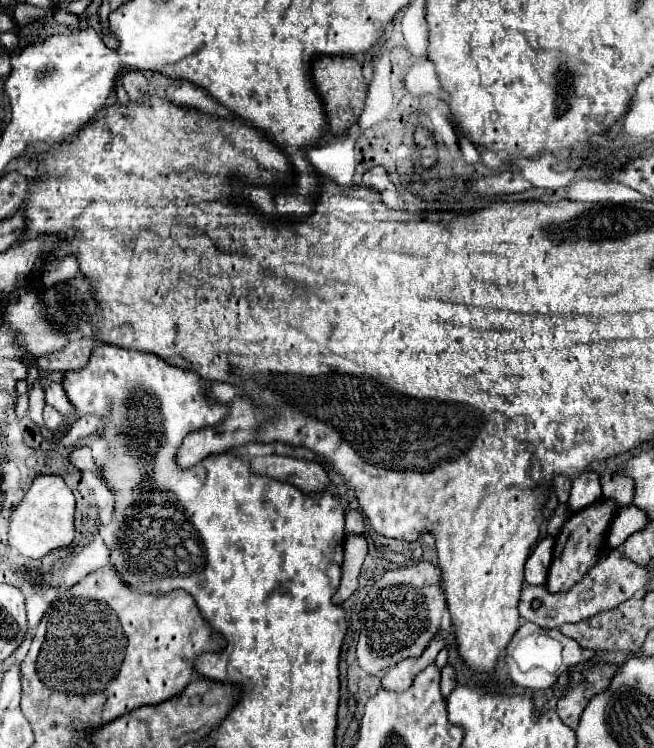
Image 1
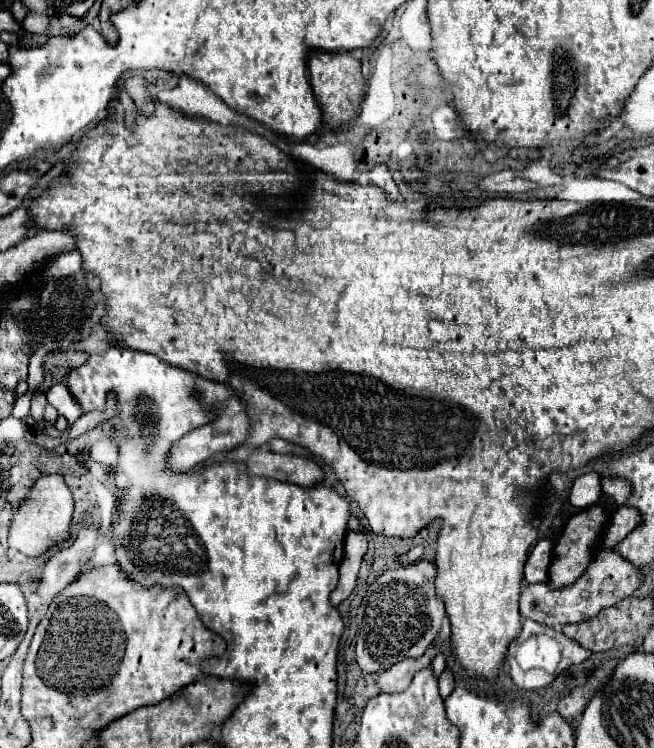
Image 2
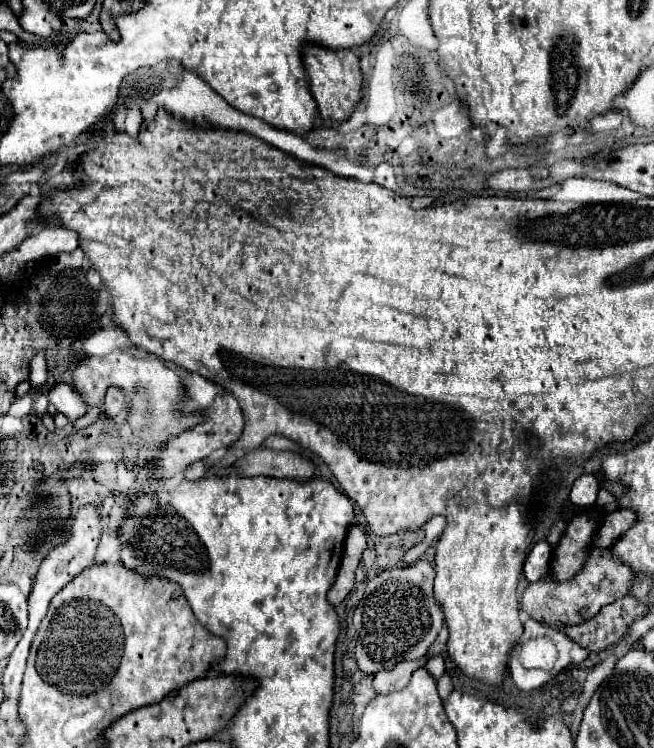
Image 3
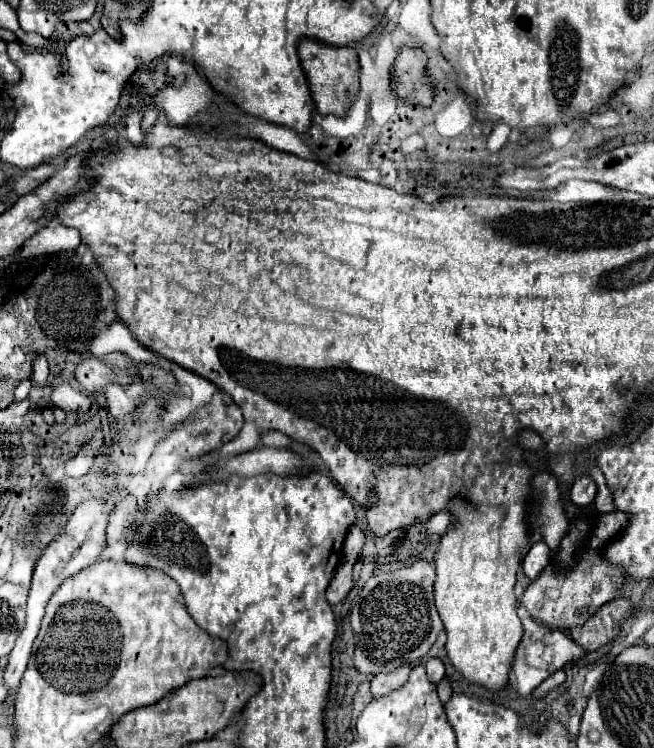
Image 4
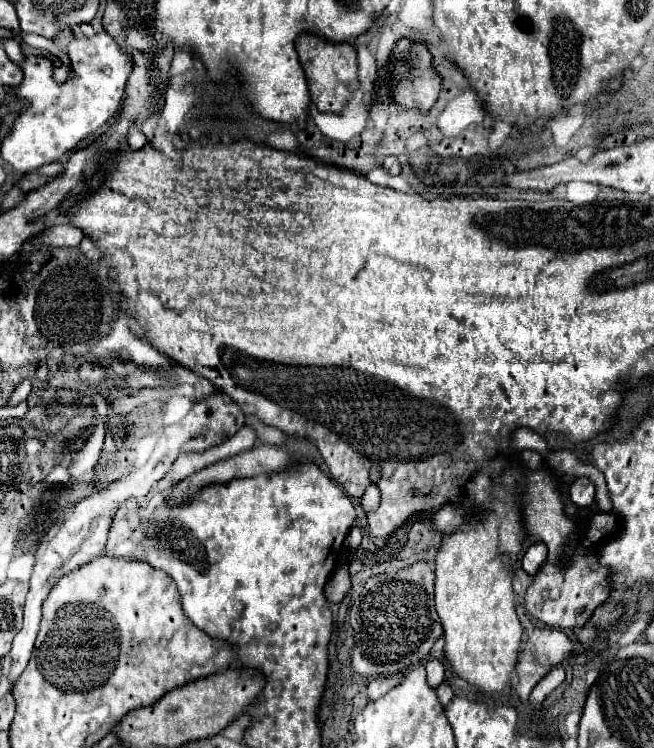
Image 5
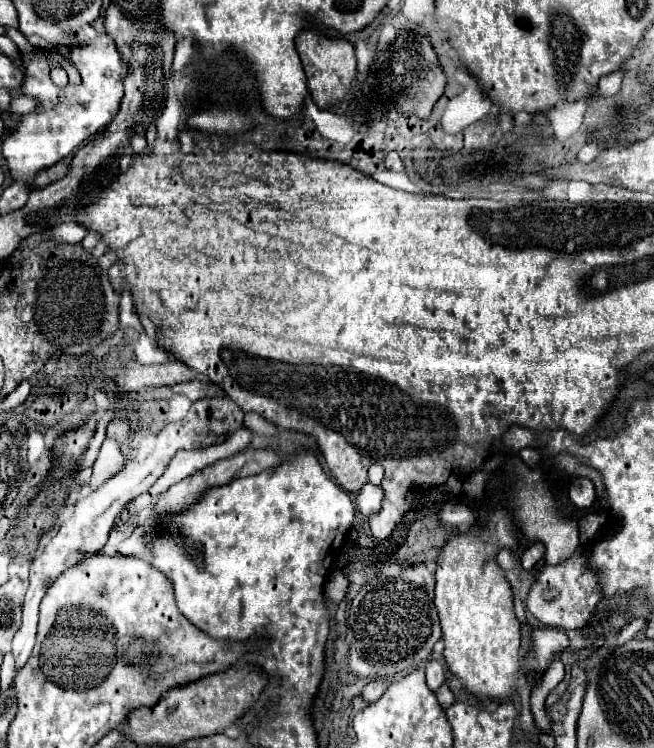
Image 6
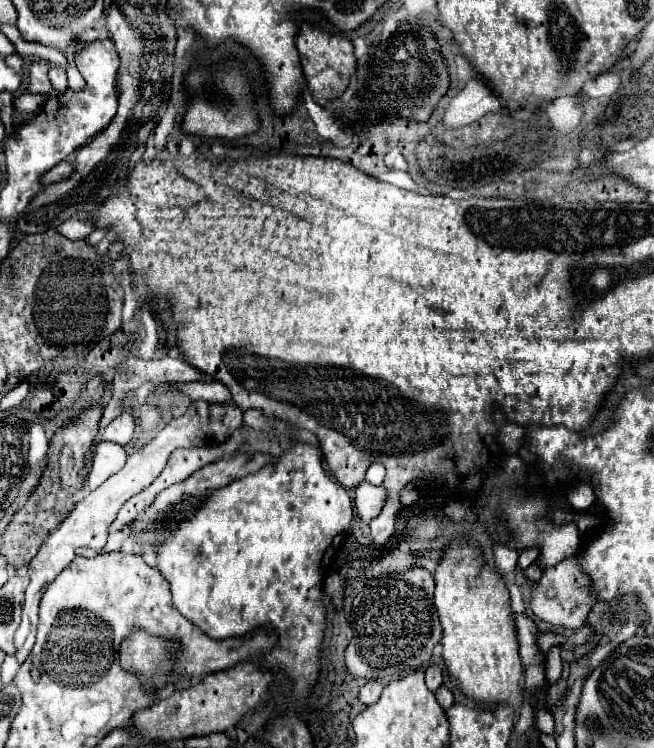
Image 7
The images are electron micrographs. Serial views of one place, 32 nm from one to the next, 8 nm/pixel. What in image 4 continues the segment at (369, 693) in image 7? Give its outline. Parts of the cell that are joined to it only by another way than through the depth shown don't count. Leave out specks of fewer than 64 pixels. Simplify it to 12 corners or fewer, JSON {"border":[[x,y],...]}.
{"border":[[410,668],[378,674],[370,682],[372,698],[386,696],[400,688]]}

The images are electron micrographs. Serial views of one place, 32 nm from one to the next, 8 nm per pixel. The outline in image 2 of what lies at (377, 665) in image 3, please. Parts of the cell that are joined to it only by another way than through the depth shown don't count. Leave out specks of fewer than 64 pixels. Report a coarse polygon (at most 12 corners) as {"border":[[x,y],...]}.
{"border":[[436,566],[386,570],[356,612],[356,662],[420,658],[446,616]]}

